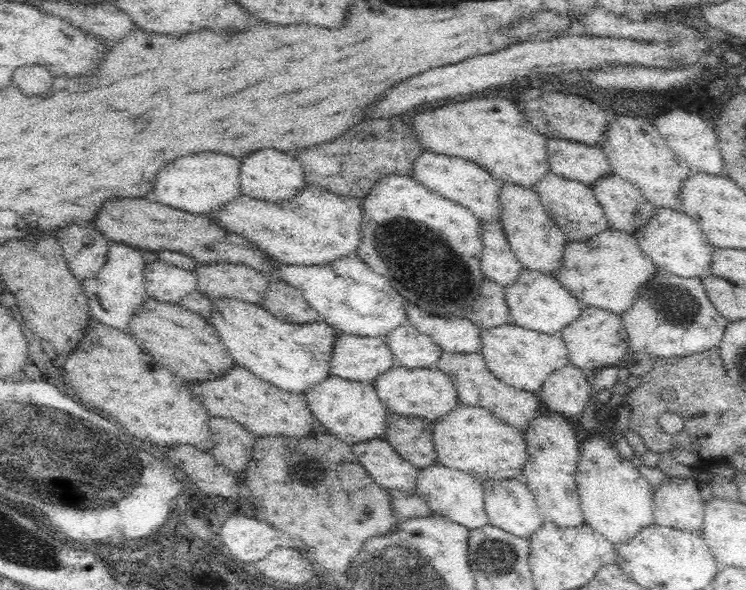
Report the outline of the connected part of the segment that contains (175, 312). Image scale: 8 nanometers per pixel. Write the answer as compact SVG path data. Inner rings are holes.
M149 299L132 318L128 332L136 337L143 352L185 381L208 382L224 376L235 366L234 358L220 340L218 331L208 320L176 304Z

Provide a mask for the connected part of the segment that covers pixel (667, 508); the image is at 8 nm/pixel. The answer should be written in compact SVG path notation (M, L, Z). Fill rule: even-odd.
M697 478L662 481L653 494L655 525L700 535L705 512L700 485Z

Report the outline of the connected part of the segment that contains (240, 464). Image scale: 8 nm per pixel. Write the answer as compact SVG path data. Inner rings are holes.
M216 416L209 419L209 424L214 441L214 448L210 452L214 455L214 459L229 472L238 476L242 475L252 460L257 436L234 420Z

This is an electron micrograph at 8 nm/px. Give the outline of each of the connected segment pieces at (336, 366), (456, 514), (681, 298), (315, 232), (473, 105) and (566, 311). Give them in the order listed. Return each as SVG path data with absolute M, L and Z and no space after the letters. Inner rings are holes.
M338 334L332 351L331 376L361 383L374 380L396 366L384 337L358 337Z
M435 463L428 468L420 469L416 480L417 494L420 495L432 512L443 516L469 530L482 528L489 524L485 511L484 483L460 470L448 468Z
M671 272L660 274L653 279L645 288L646 292L642 294L640 300L636 300L636 304L624 312L622 322L624 327L628 329L630 334L630 351L644 351L654 359L665 359L674 357L683 357L698 352L704 352L712 349L712 346L718 346L723 340L724 332L729 321L722 317L712 302L708 299L702 281L698 278L688 279L675 276Z
M306 186L298 196L280 204L254 200L242 194L212 212L210 218L228 231L238 233L276 263L292 266L324 266L344 256L357 256L362 242L362 200L336 196L325 188Z
M474 95L463 98L463 102L458 104L448 104L444 108L420 110L414 118L414 128L420 143L429 151L446 156L456 156L458 158L471 160L488 170L492 176L501 183L515 184L528 190L533 190L534 186L551 172L550 161L548 161L548 149L546 142L548 138L542 136L530 122L528 118L520 112L520 108L506 98L482 98L476 100Z
M522 268L518 281L512 287L505 288L505 296L513 324L549 336L560 335L568 324L580 318L584 310L584 306L554 277L527 268Z

